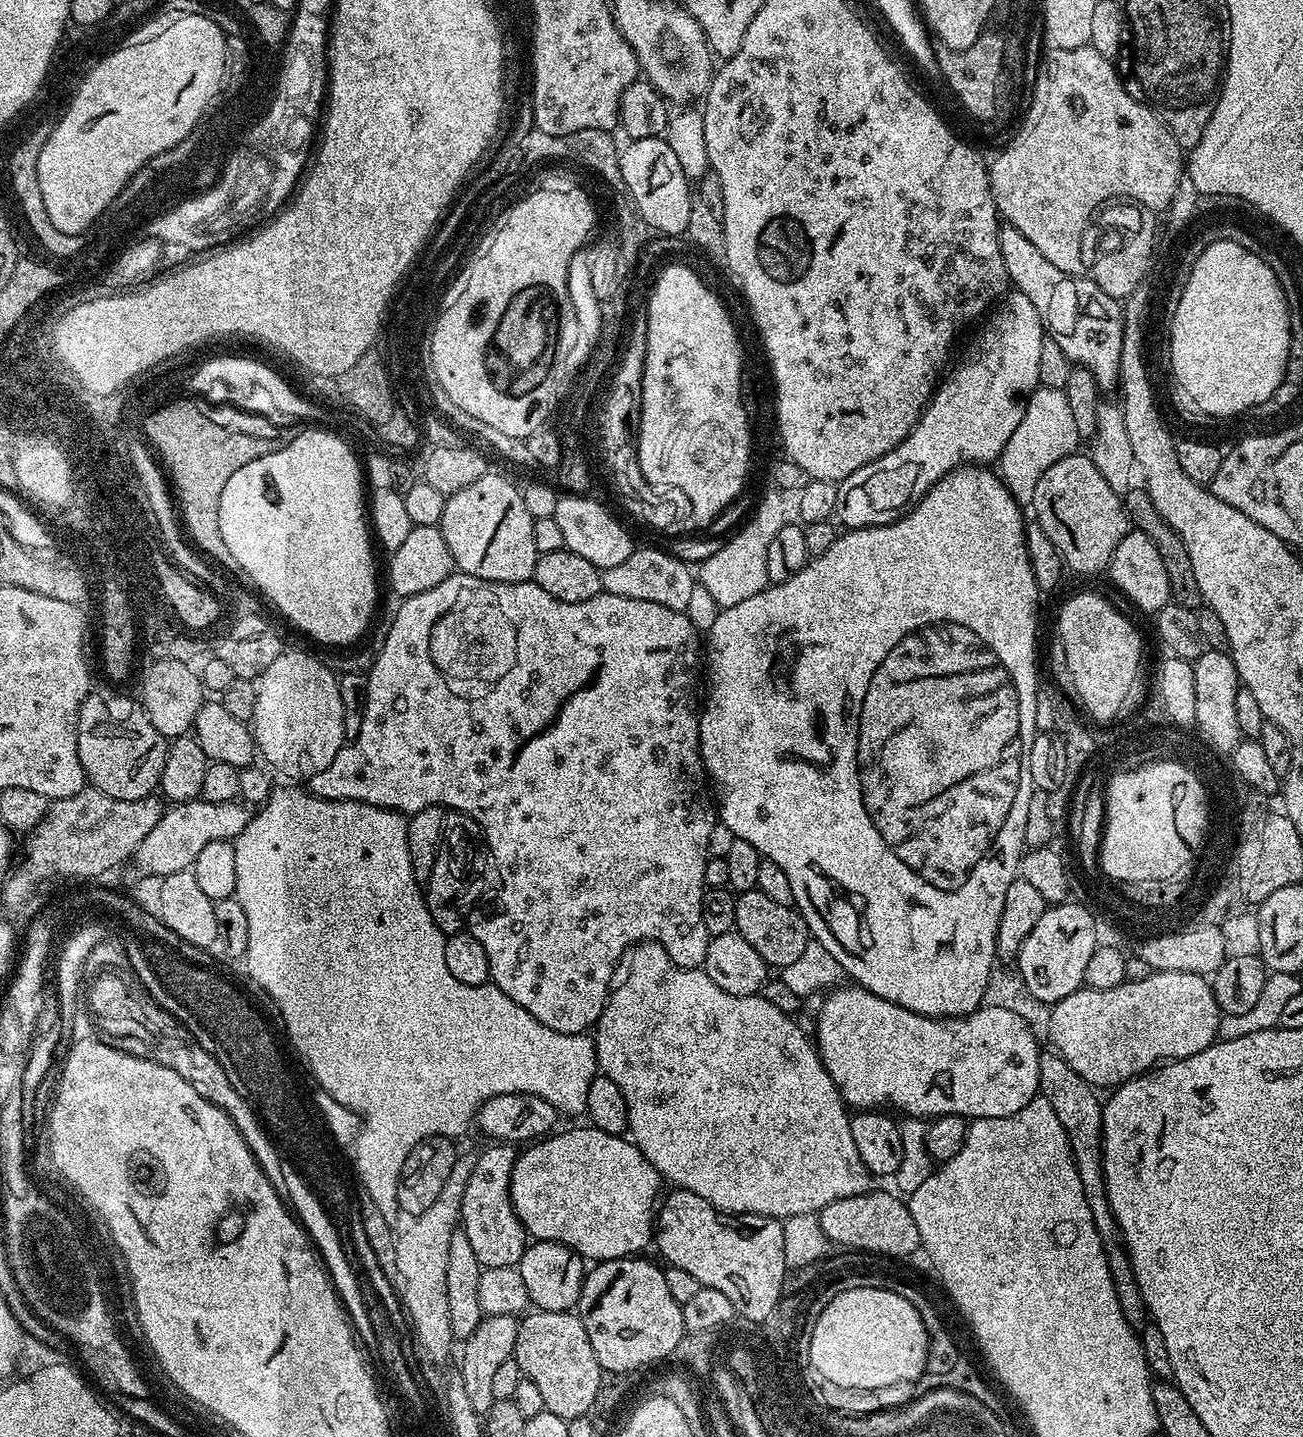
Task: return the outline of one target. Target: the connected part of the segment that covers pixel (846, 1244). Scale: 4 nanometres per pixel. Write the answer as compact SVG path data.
M869 1190L850 1198L838 1198L819 1212L822 1234L826 1234L829 1245L841 1244L840 1248L844 1250L885 1258L919 1253L921 1243L918 1226L914 1226L914 1218L907 1203L899 1195L891 1196L888 1192L876 1191Z

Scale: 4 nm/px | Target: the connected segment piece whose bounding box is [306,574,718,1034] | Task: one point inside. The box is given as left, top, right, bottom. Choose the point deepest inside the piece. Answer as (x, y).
(568, 731)

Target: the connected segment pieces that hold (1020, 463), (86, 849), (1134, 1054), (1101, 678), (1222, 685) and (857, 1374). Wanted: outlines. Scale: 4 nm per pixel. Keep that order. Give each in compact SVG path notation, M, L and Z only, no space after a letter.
M1037 387L1029 396L1022 422L1018 422L1014 434L1010 434L1010 442L1006 442L998 461L1000 479L1021 506L1031 505L1034 489L1042 479L1042 474L1046 474L1046 470L1050 470L1054 462L1062 462L1062 458L1073 455L1079 449L1076 447L1082 444L1063 387L1044 387Z
M86 786L78 794L68 798L53 800L49 803L47 814L42 822L25 837L24 856L15 863L8 879L3 883L5 913L15 929L23 929L39 914L48 900L44 890L66 880L90 880L112 868L128 861L145 840L147 834L154 830L164 813L163 799L156 794L140 799L116 799L91 786Z
M1155 970L1146 978L1125 982L1110 990L1082 987L1074 994L1070 994L1051 1005L1049 1012L1052 1012L1048 1016L1048 1036L1052 1039L1051 1047L1062 1059L1070 1062L1070 1066L1074 1066L1074 1070L1078 1070L1078 1074L1082 1074L1082 1078L1086 1078L1086 1082L1090 1082L1092 1087L1097 1090L1115 1089L1117 1086L1125 1084L1127 1080L1133 1080L1136 1076L1144 1075L1145 1072L1157 1067L1161 1062L1185 1060L1190 1058L1190 1054L1198 1054L1202 1050L1206 1050L1210 1045L1216 1043L1220 1035L1220 1017L1222 1015L1218 1002L1212 993L1212 985L1205 977L1189 972L1158 972Z
M1080 592L1072 596L1060 608L1056 616L1055 635L1062 640L1063 649L1066 650L1066 663L1070 668L1071 677L1074 678L1075 699L1091 715L1091 719L1105 720L1112 716L1112 712L1120 712L1132 696L1136 696L1136 688L1146 686L1144 676L1144 640L1140 632L1107 600L1096 592Z
M1206 650L1197 660L1191 661L1191 666L1194 670L1195 731L1198 730L1204 735L1202 740L1205 745L1213 749L1216 747L1224 754L1230 754L1234 746L1238 746L1242 739L1238 730L1237 704L1235 703L1235 697L1242 686L1238 670L1228 652L1211 650Z
M874 1288L846 1290L845 1293L834 1297L822 1310L822 1314L816 1318L816 1325L811 1330L813 1337L810 1338L809 1360L816 1360L816 1368L820 1368L820 1372L824 1372L824 1376L836 1380L836 1384L856 1384L859 1388L873 1388L876 1384L892 1384L892 1380L908 1380L908 1376L923 1377L925 1375L929 1336L926 1326L923 1324L922 1312L915 1309L899 1291Z

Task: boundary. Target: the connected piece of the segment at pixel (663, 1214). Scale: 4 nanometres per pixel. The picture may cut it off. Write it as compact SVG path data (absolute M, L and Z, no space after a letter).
M673 1187L672 1193L663 1197L655 1217L654 1248L664 1255L665 1265L673 1264L687 1270L706 1288L719 1290L734 1302L737 1317L764 1322L781 1307L786 1269L782 1258L782 1223L775 1216L742 1216L717 1212L706 1198L690 1194L690 1190Z

